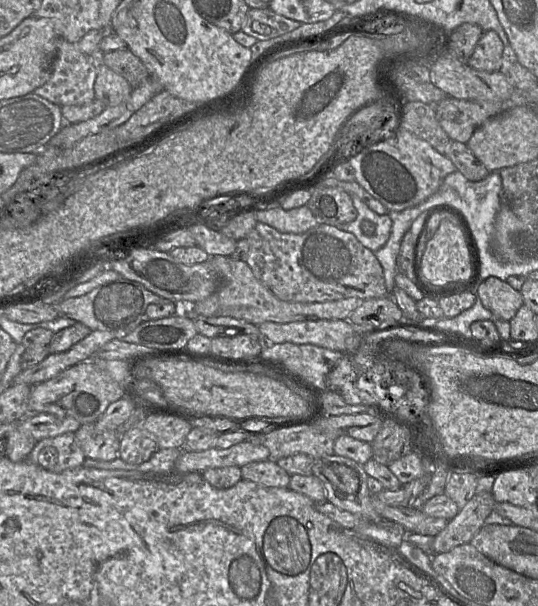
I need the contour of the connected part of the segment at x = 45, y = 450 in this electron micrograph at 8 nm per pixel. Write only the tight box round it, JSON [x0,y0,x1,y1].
[27,432,85,473]

